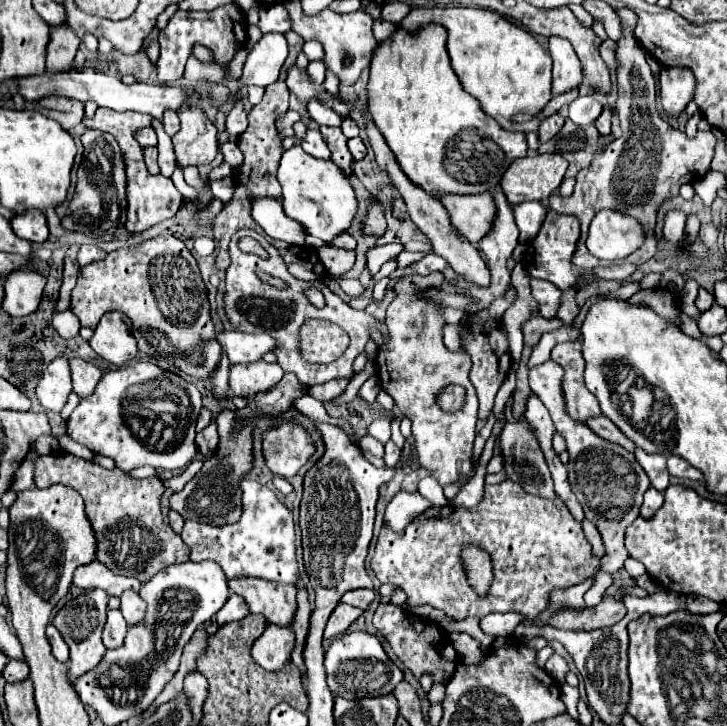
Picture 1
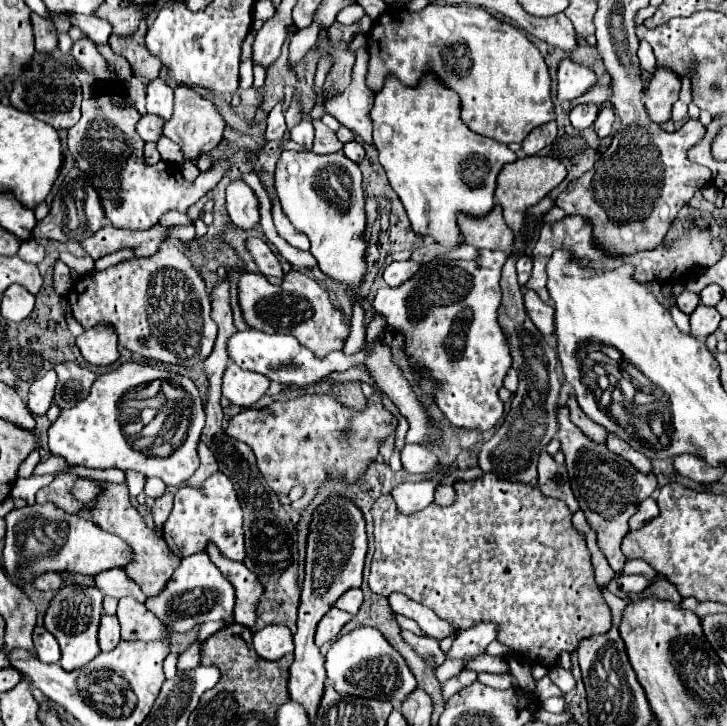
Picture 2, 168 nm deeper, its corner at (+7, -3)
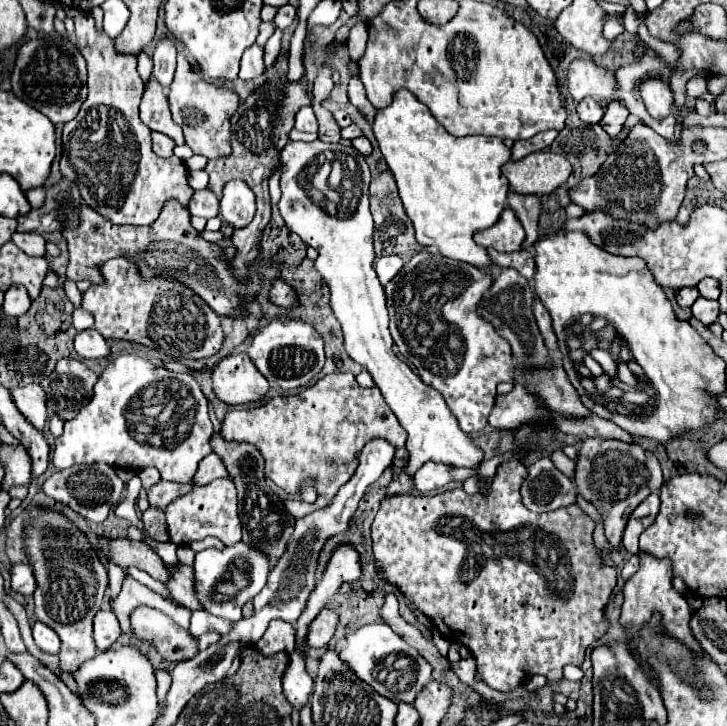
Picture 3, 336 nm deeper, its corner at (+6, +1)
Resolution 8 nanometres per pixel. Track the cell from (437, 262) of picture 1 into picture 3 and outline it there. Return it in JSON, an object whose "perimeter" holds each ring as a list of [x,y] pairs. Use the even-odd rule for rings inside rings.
{"perimeter":[[[382,256],[376,262],[376,274],[378,274],[378,278],[380,278],[382,284],[388,284],[398,274],[398,270],[402,266],[404,266],[404,262],[402,262],[400,256]]]}

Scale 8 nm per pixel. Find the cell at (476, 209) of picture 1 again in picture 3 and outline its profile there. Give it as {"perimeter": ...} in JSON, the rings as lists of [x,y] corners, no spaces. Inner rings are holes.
{"perimeter":[[[508,206],[500,214],[498,222],[492,228],[478,230],[474,234],[474,240],[484,248],[490,246],[498,252],[514,252],[514,250],[520,250],[520,244],[524,242],[524,228],[516,218],[514,210]]]}

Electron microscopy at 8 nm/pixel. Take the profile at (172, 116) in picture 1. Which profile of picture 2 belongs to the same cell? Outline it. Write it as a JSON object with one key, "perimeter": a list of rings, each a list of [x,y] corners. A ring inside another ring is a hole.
{"perimeter":[[[165,78],[149,80],[147,86],[147,112],[161,116],[165,120],[171,118],[173,112],[173,88]]]}

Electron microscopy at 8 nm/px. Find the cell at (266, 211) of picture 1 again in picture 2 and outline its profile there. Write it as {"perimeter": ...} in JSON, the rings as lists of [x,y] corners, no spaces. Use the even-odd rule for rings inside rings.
{"perimeter":[[[241,180],[231,182],[227,186],[227,214],[229,220],[243,230],[251,230],[259,226],[259,202],[255,192]]]}

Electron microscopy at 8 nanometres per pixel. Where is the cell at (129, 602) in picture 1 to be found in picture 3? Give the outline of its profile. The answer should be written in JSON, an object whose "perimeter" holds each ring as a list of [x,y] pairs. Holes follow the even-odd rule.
{"perimeter":[[[134,608],[130,614],[130,632],[138,640],[150,642],[168,662],[182,662],[196,654],[196,638],[154,608]]]}

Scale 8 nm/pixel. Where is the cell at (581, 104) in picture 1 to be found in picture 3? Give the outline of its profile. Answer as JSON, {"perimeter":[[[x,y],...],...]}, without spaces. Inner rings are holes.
{"perimeter":[[[584,98],[582,102],[578,102],[576,112],[578,112],[578,116],[580,116],[582,122],[594,124],[594,122],[600,122],[600,118],[604,114],[604,108],[594,98]]]}

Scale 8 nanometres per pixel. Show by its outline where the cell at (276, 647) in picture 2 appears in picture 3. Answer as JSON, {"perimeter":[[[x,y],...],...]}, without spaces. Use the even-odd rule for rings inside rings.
{"perimeter":[[[272,620],[264,636],[258,640],[256,648],[264,656],[272,656],[278,652],[294,652],[294,626],[284,620]]]}

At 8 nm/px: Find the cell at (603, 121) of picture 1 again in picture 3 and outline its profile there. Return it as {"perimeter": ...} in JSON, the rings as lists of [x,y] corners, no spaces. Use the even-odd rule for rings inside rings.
{"perimeter":[[[612,100],[608,106],[606,106],[606,112],[600,120],[602,128],[610,134],[610,136],[618,136],[618,132],[622,130],[622,124],[628,116],[628,108],[622,106],[618,100]]]}

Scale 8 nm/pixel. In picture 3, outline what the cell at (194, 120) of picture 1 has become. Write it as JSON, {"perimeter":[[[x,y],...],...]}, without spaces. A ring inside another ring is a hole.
{"perimeter":[[[180,54],[178,56],[178,68],[174,82],[170,86],[168,94],[170,110],[172,110],[172,120],[180,126],[182,122],[182,132],[186,144],[194,150],[194,154],[202,154],[206,158],[218,158],[230,154],[230,118],[238,110],[238,96],[232,90],[216,88],[208,82],[202,80],[200,74],[194,74],[188,60]]]}

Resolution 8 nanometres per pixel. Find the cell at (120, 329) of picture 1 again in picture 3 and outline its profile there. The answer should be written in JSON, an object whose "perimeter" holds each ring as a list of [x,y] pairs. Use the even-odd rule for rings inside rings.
{"perimeter":[[[94,328],[78,332],[74,338],[74,348],[82,358],[108,358],[110,356],[108,342]]]}

